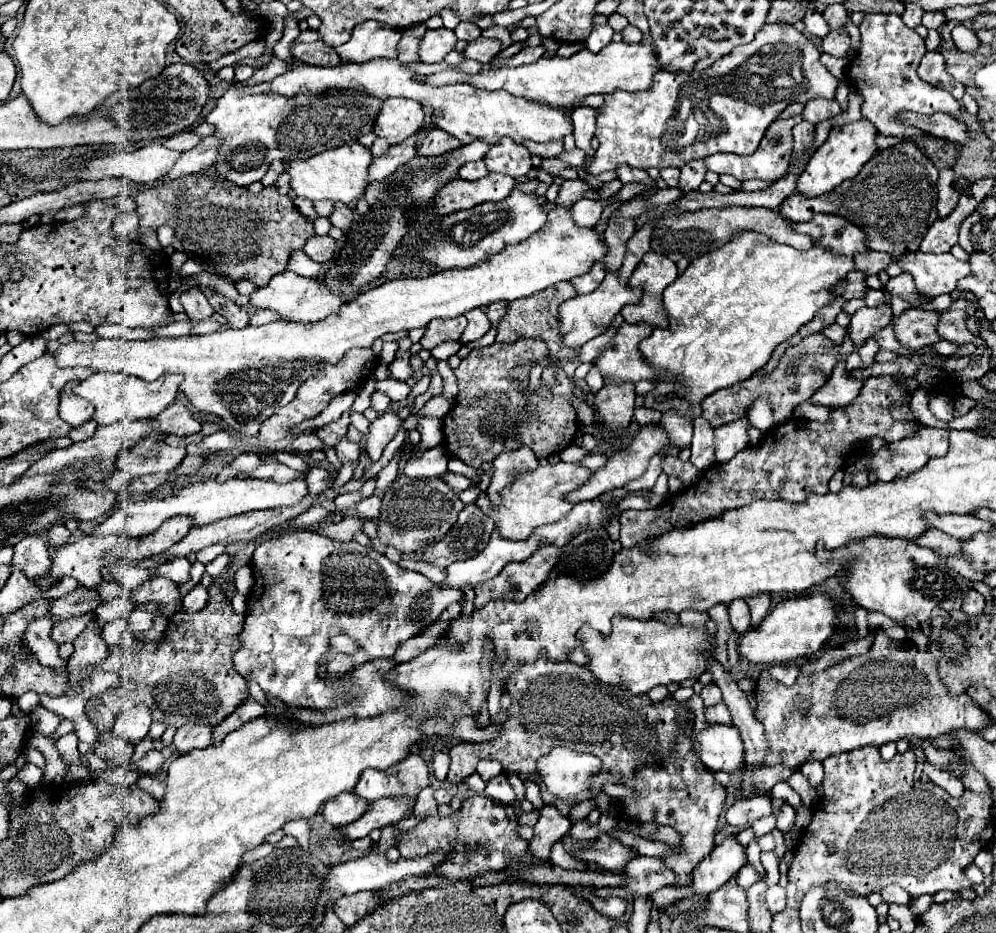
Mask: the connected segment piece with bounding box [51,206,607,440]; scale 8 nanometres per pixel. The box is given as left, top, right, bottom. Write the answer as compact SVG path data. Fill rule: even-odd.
M555 206L549 216L547 224L537 232L531 234L527 240L505 246L501 254L493 254L489 262L481 266L471 266L465 270L447 270L445 274L431 274L425 278L403 278L403 280L389 280L377 288L361 292L353 302L343 304L339 314L331 314L325 320L301 324L291 320L277 320L263 326L247 326L243 330L221 330L207 336L179 336L179 338L151 338L151 340L123 340L123 338L99 338L95 342L71 342L67 346L59 346L51 356L55 358L57 366L75 368L85 366L93 372L123 372L129 376L137 376L141 380L153 382L161 374L183 374L181 390L191 400L193 408L199 412L217 414L233 432L241 438L255 438L259 434L261 422L267 420L277 408L289 404L295 398L297 386L305 380L313 370L317 370L323 362L339 362L343 354L353 346L371 346L375 338L387 332L423 328L427 322L435 318L455 318L465 314L473 308L483 304L491 304L497 300L517 300L527 298L539 290L545 290L561 280L571 280L575 276L583 276L591 270L591 266L607 254L607 244L603 234L597 234L593 228L579 228L571 218L571 210Z

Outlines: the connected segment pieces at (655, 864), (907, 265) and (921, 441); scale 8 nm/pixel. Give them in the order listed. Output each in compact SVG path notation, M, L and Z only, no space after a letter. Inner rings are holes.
M637 856L625 866L623 874L627 876L623 886L629 888L631 894L639 894L639 896L649 896L655 890L663 886L671 886L675 882L675 874L665 868L661 858Z
M913 252L897 260L903 272L911 274L921 294L935 298L939 294L951 294L957 288L957 280L969 276L969 264L957 260L953 254L925 254Z
M921 428L913 436L903 438L899 442L891 442L891 444L883 446L881 450L877 450L871 456L861 456L859 460L855 460L849 466L845 466L843 470L851 472L851 474L857 474L857 472L873 472L881 482L891 482L895 478L905 478L907 474L923 468L929 462L929 458L945 454L947 448L949 448L949 430Z

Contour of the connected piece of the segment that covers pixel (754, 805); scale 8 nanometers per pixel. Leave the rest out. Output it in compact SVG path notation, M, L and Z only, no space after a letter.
M757 794L751 798L739 798L727 814L727 824L745 826L753 824L759 818L773 814L773 798L771 794Z

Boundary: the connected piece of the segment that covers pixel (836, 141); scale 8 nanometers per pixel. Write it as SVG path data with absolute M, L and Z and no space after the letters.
M865 118L859 120L859 122L849 122L845 126L833 128L827 142L817 148L817 152L809 160L805 172L797 180L797 190L803 196L809 196L809 198L811 196L821 196L821 194L827 194L833 188L837 188L841 182L845 182L849 178L855 178L861 172L861 168L865 166L865 162L877 150L875 134L877 134L877 130L873 130L873 124L865 122Z

